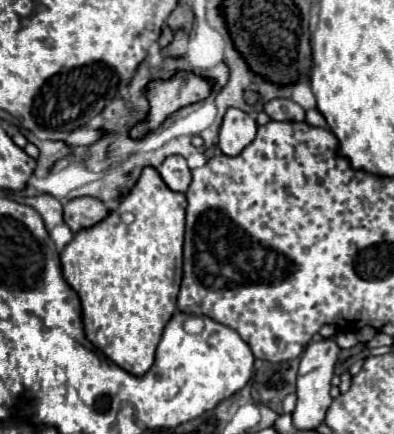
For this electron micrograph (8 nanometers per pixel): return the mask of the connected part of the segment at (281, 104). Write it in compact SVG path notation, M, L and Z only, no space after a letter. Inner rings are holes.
M276 98L264 104L262 108L272 120L290 120L290 122L302 122L306 118L306 112L302 106L298 106L290 98Z

